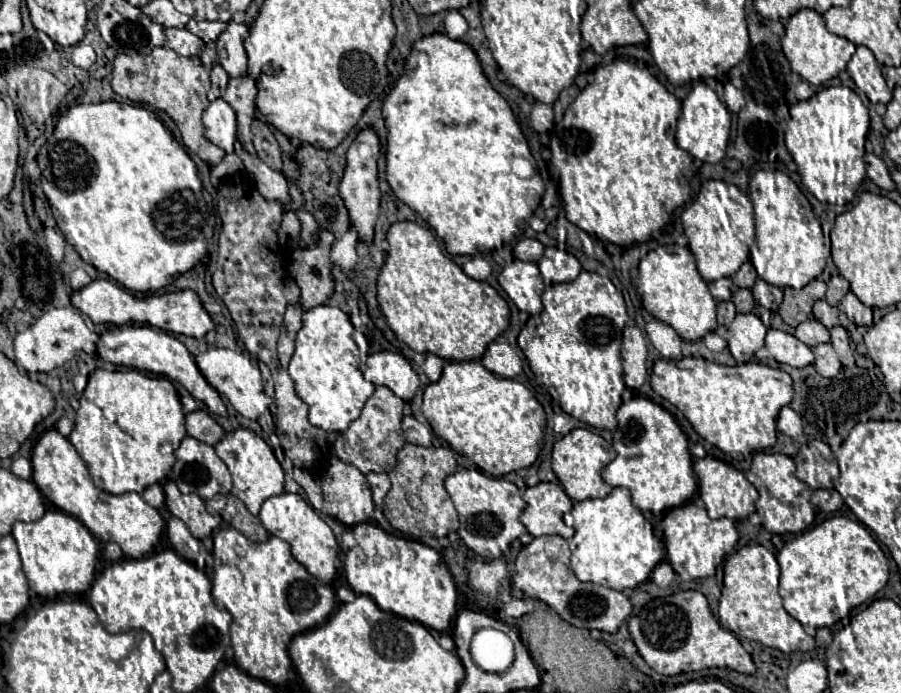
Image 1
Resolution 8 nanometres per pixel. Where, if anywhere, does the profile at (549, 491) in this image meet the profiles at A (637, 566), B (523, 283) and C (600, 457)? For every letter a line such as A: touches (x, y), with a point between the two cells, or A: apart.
A: touches (566, 524)
B: apart
C: touches (565, 492)

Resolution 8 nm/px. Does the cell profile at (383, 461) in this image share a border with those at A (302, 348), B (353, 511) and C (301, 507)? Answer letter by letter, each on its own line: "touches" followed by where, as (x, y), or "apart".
A: touches (360, 412)
B: touches (349, 462)
C: apart

